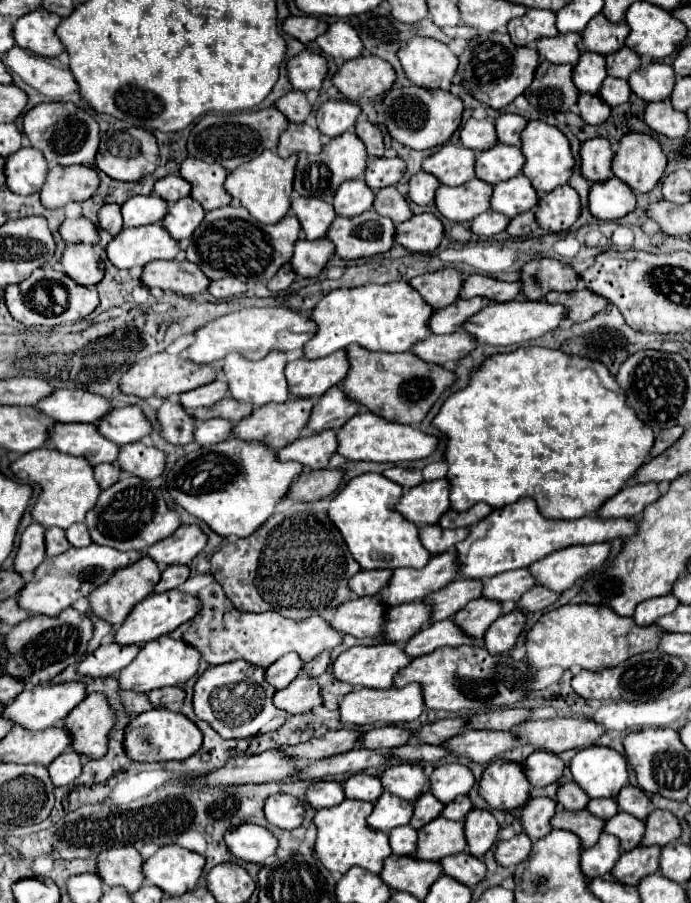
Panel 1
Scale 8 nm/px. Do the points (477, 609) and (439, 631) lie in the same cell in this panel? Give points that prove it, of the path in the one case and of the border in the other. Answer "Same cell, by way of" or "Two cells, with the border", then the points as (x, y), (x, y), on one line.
Two cells, with the border (453, 619), (462, 630), (468, 633), (468, 636), (473, 636), (481, 642)

